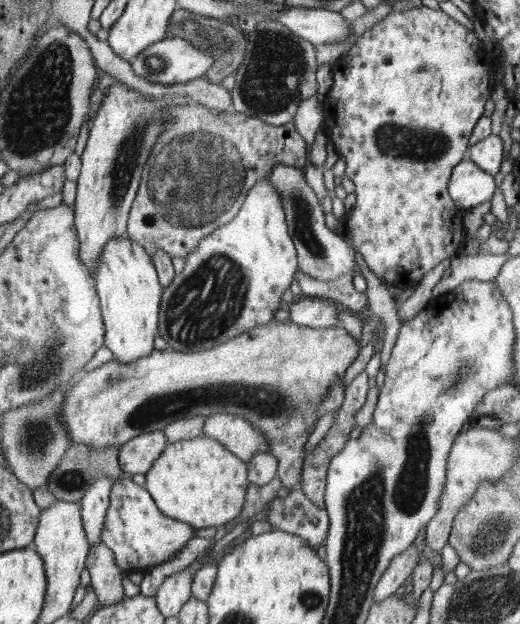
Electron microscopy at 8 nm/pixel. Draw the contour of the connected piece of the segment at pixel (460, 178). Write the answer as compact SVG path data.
M468 158L453 168L448 182L448 193L460 211L491 201L495 188L494 176Z

